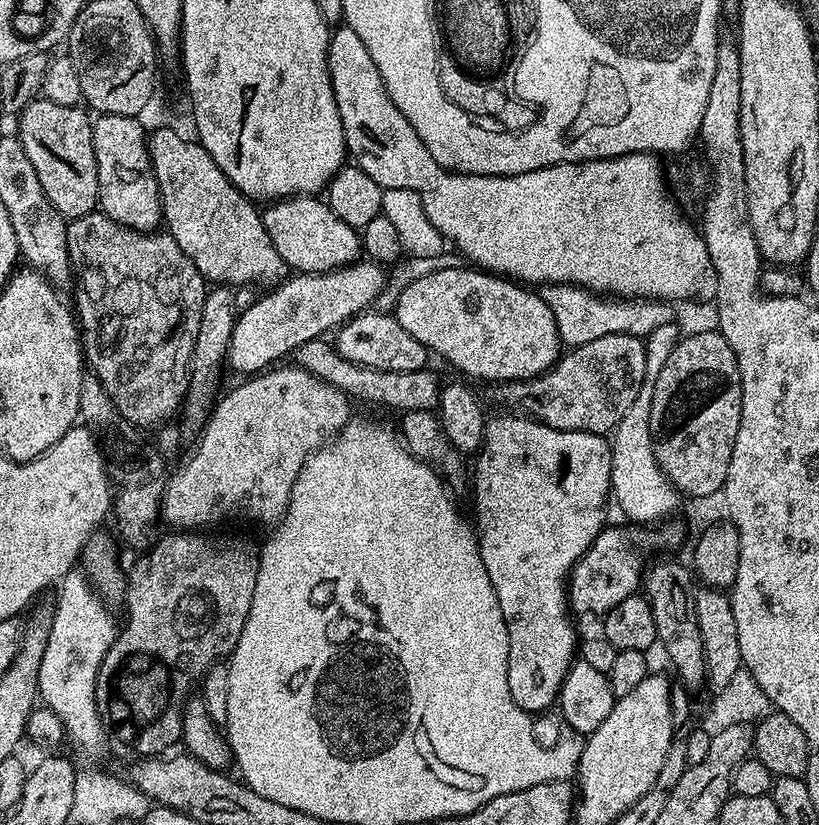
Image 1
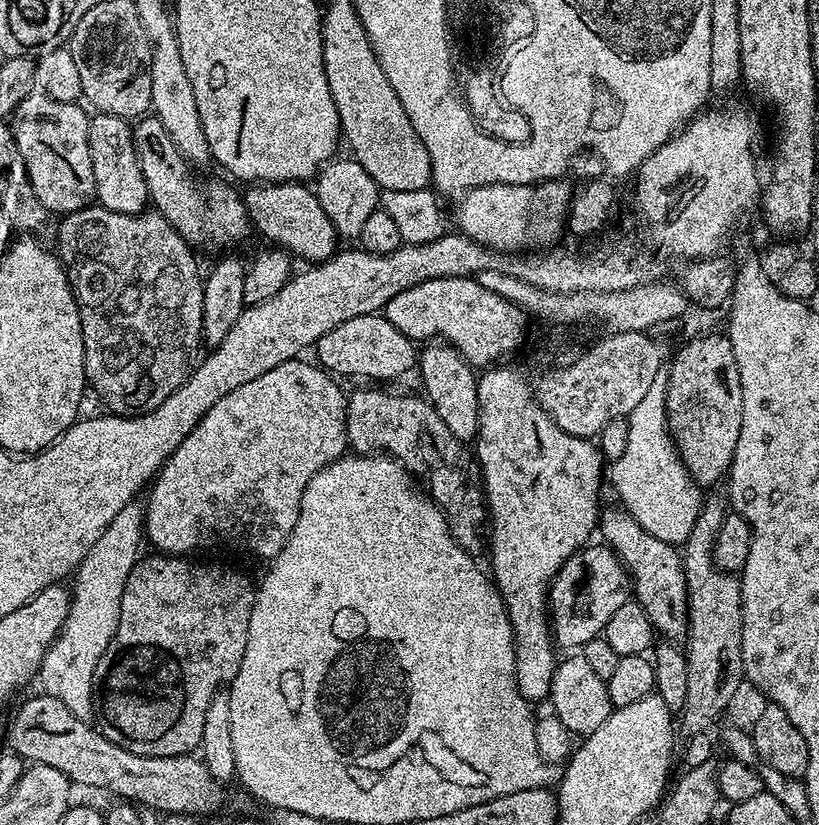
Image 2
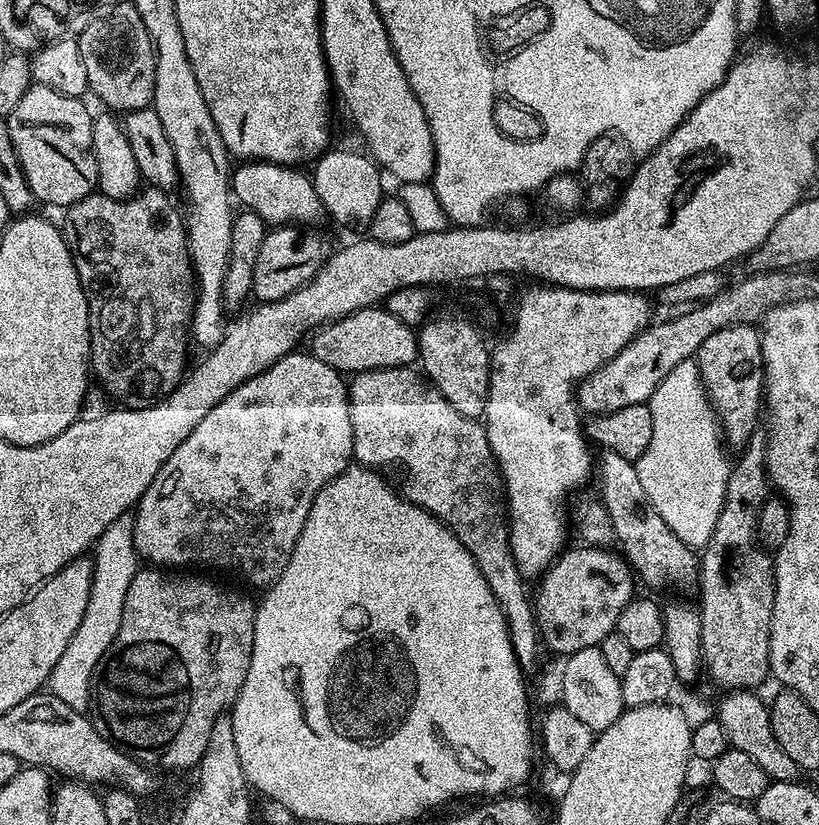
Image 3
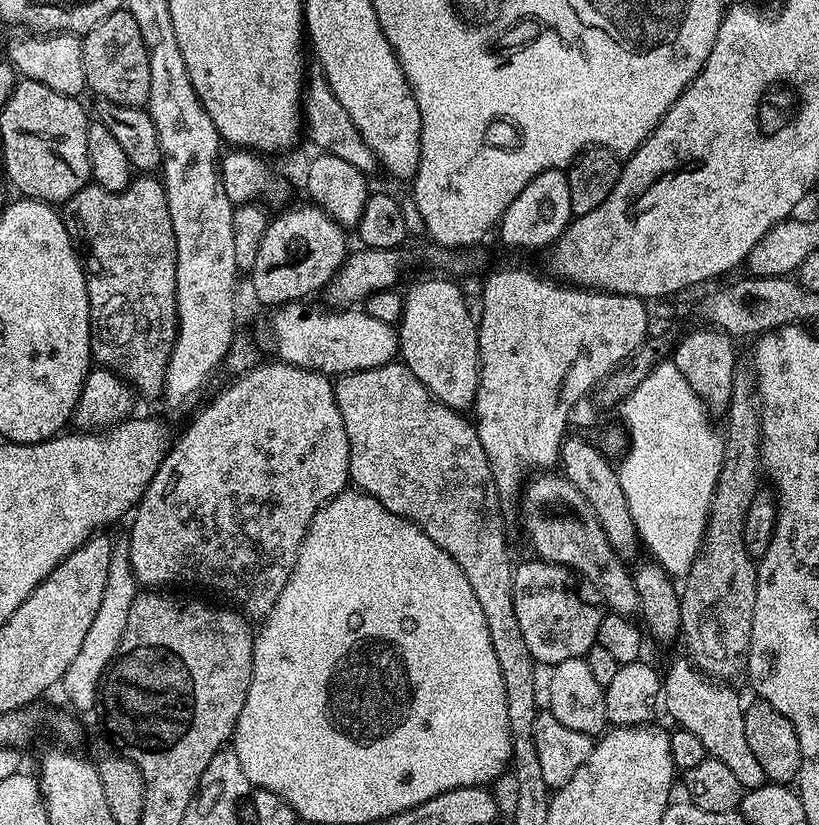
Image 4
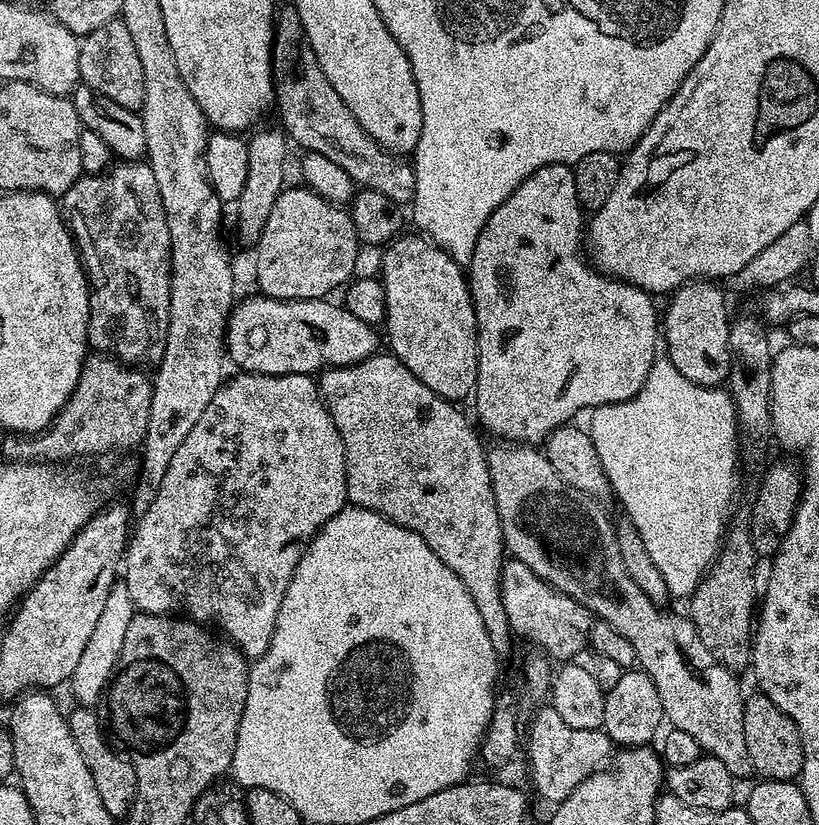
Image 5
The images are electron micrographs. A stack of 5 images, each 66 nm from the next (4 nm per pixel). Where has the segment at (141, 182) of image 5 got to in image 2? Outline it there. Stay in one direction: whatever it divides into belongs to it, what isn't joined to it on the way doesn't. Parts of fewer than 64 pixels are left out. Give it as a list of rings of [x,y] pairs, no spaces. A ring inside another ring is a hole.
[[[99,206],[67,213],[60,224],[58,255],[72,282],[80,311],[83,366],[87,385],[100,396],[109,413],[144,415],[156,409],[187,380],[192,347],[201,343],[202,272],[196,269],[193,249],[174,226],[155,210],[118,214]]]

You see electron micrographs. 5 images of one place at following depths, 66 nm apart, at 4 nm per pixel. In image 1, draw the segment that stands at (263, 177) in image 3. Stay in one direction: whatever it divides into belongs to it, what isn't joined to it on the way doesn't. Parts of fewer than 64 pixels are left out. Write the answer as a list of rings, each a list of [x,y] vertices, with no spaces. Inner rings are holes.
[[[290,196],[269,203],[260,212],[262,226],[274,242],[274,250],[289,269],[297,273],[332,272],[357,263],[362,256],[362,236],[331,209],[323,199],[311,196]]]

